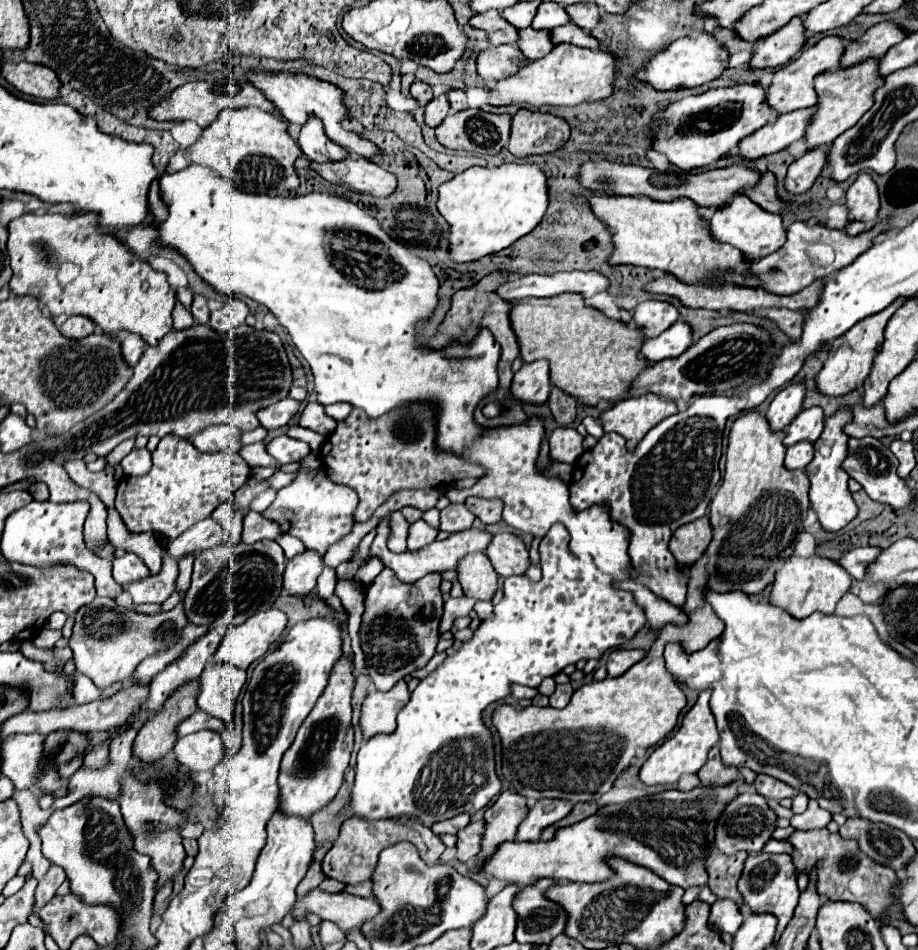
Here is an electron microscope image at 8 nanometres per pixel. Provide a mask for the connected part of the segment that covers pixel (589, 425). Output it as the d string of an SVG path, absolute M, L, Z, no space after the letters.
M587 416L583 419L582 423L586 427L587 433L597 439L601 438L605 433L602 425L600 424L600 421L597 419Z

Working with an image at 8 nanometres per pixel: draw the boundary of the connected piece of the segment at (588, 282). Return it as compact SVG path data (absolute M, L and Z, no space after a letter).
M572 270L572 272L556 272L550 276L542 274L526 274L520 278L510 278L504 286L498 288L500 296L506 300L522 300L522 298L544 298L558 296L564 292L578 292L586 298L606 292L610 288L610 280L600 270Z

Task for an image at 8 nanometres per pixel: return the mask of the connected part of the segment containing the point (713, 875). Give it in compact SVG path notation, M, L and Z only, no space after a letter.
M712 852L706 860L706 872L710 876L708 886L718 898L730 898L740 904L740 892L736 888L740 880L740 872L744 870L744 860L748 858L746 852L738 852L734 856L724 856Z

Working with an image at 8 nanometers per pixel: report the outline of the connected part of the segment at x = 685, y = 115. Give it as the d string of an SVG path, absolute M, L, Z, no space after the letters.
M754 82L754 84L736 84L736 86L728 86L728 88L714 88L714 90L708 90L704 94L688 96L684 100L678 100L672 106L668 106L662 114L658 114L658 116L666 116L668 118L668 126L656 128L654 148L658 152L662 152L674 166L678 166L682 170L708 166L708 164L716 162L720 156L724 156L730 150L734 150L736 144L740 144L740 140L744 136L750 136L758 128L762 128L762 126L772 124L772 122L778 120L776 112L772 112L768 108L768 102L764 100L764 96L766 96L764 86L760 86L760 84Z

